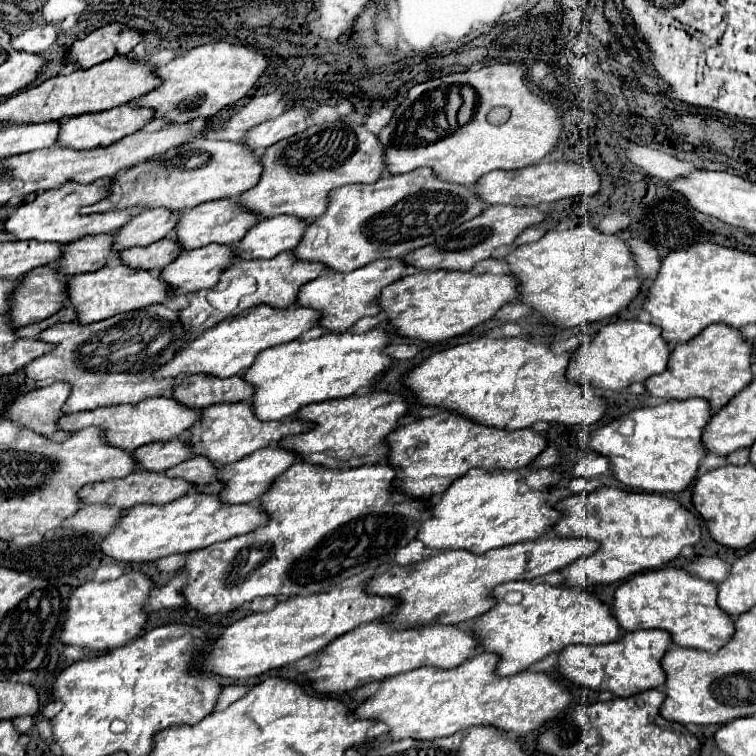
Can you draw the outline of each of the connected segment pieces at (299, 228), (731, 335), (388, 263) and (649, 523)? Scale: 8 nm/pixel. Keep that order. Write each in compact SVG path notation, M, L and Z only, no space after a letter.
M272 216L260 220L236 246L238 258L274 258L284 250L294 250L312 220L296 216Z
M712 324L704 332L694 336L692 340L688 340L684 344L678 344L670 354L670 362L668 362L666 372L648 378L646 380L646 390L652 396L666 398L666 400L672 400L672 398L678 398L678 400L708 398L712 408L722 408L754 380L754 374L752 374L754 356L752 354L754 354L754 346L744 338L744 334L738 328L728 328L728 324Z
M382 258L382 260L376 260L368 266L362 266L360 270L352 270L352 272L326 270L316 280L310 280L308 284L304 284L296 304L312 306L312 308L320 310L322 312L320 326L324 326L328 330L344 332L344 330L350 330L364 316L378 316L382 312L380 302L378 302L382 288L394 284L396 280L400 280L402 276L406 276L410 272L412 272L412 266L406 264L402 258Z
M602 486L588 496L586 492L572 494L556 508L562 508L564 512L564 518L552 528L558 536L592 538L602 544L596 554L578 558L562 570L566 574L566 586L586 588L590 584L614 584L632 574L658 570L674 560L684 546L698 544L702 536L700 518L686 510L678 500L662 494Z

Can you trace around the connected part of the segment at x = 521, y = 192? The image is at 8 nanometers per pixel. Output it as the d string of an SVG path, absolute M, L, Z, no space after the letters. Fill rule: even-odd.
M540 162L536 166L526 166L520 170L496 170L482 176L474 186L476 194L488 204L512 204L512 206L538 206L550 204L562 198L596 194L600 190L600 174L590 164L580 162Z

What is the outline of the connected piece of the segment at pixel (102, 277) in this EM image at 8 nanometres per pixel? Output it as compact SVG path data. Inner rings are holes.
M126 264L120 266L104 266L96 272L76 274L68 280L70 286L70 300L68 304L78 310L78 322L98 322L122 312L138 310L156 302L168 302L174 292L168 288L168 284L162 280L160 270L142 270L142 268L130 268Z

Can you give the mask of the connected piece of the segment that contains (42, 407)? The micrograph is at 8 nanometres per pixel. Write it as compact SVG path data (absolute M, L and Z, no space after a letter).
M56 382L46 388L28 392L20 396L12 410L8 410L10 420L18 420L22 426L32 428L34 432L40 432L48 436L50 440L66 440L74 432L64 432L58 428L58 418L62 416L62 406L70 396L70 384L68 382Z

